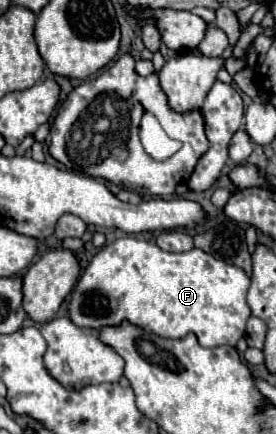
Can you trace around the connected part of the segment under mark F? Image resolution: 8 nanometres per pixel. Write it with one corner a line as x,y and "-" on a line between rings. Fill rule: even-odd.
127,235
99,249
99,253
89,261
85,273
71,291
69,317
77,327
87,331
117,327
127,319
131,325
137,325
157,337
183,339
187,333
193,333
201,347
233,347
243,337
245,323
251,315
251,309
245,301
249,283
251,279
243,269
223,263
201,249
191,249
187,253
167,253
151,241
141,241

